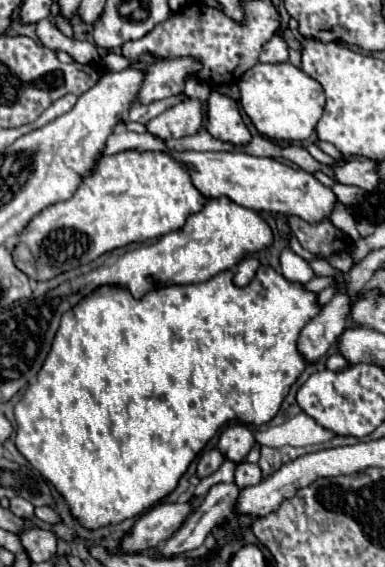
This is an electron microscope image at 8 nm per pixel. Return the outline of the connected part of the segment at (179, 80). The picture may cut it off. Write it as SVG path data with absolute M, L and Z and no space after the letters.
M176 57L176 59L158 61L152 65L138 63L132 67L146 71L146 79L138 93L138 101L152 103L152 101L182 93L186 79L196 75L202 69L202 63L194 57Z

